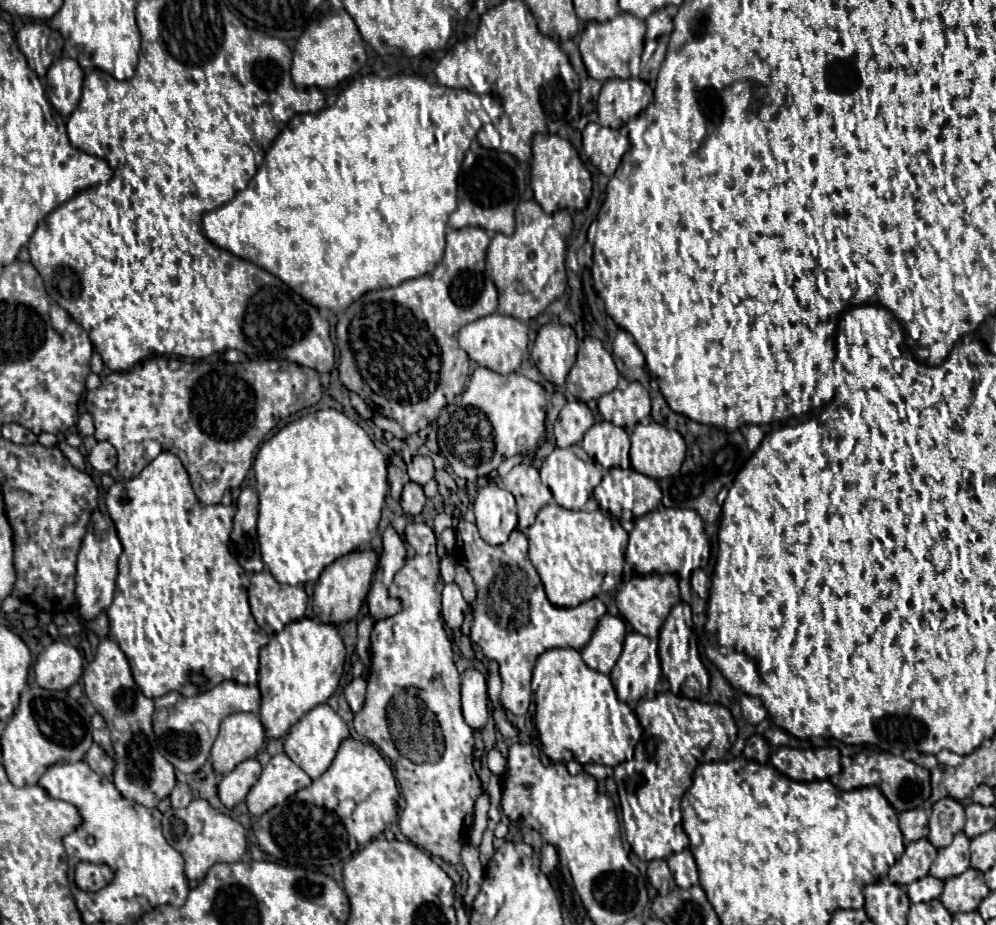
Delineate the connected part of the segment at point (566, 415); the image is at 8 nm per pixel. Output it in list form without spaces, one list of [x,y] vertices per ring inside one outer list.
[[[568,401],[560,415],[558,421],[554,423],[554,438],[558,441],[558,447],[570,447],[582,441],[584,433],[594,425],[594,415],[588,409],[584,401]]]

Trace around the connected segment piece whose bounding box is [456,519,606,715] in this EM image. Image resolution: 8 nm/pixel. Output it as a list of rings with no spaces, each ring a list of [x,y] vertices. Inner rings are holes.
[[[460,519],[456,527],[456,537],[462,541],[464,565],[470,571],[476,585],[476,599],[472,603],[472,633],[470,641],[476,643],[484,657],[498,661],[502,693],[502,707],[514,715],[524,715],[532,701],[532,669],[538,659],[548,649],[554,647],[572,647],[582,649],[598,623],[606,613],[606,607],[600,599],[588,599],[578,607],[556,607],[548,601],[544,587],[536,569],[528,559],[528,541],[524,533],[514,529],[510,539],[498,547],[492,547],[482,541],[476,531],[476,525]],[[518,609],[520,609],[520,627],[518,627]]]

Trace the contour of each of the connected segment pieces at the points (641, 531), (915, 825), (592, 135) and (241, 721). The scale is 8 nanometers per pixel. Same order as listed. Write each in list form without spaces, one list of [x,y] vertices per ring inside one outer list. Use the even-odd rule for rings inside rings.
[[[658,507],[634,521],[626,547],[626,561],[640,575],[670,573],[679,578],[690,578],[694,570],[706,567],[711,553],[703,525],[700,515],[692,509]]]
[[[908,809],[900,813],[900,831],[906,841],[918,841],[928,835],[928,815],[922,809]]]
[[[588,123],[582,131],[582,148],[590,161],[600,169],[600,173],[612,177],[622,157],[630,149],[630,141],[628,135],[618,129]]]
[[[234,713],[220,725],[212,747],[212,765],[218,773],[230,773],[240,761],[256,757],[264,745],[266,729],[254,713]]]

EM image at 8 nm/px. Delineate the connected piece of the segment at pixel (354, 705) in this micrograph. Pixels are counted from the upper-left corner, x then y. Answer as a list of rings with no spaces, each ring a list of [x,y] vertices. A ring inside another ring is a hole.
[[[364,679],[352,681],[344,689],[344,695],[346,695],[346,701],[348,701],[352,713],[360,713],[362,707],[364,707],[364,699],[366,699],[366,681]]]

